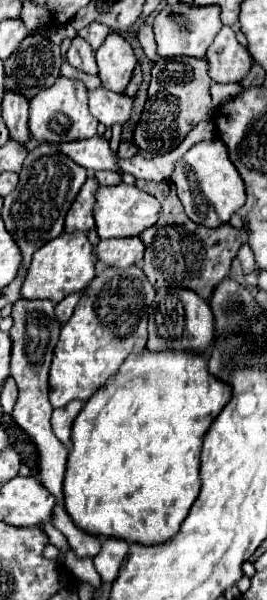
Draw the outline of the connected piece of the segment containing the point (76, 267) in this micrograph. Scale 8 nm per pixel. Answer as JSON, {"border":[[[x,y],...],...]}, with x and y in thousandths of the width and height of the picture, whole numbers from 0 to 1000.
{"border":[[[296,385],[228,388],[221,395],[176,402],[154,415],[139,415],[109,442],[94,472],[79,478],[79,498],[101,498],[101,502],[184,498],[221,505],[251,492],[296,488],[303,482],[318,482],[348,462],[356,462],[356,425],[318,388],[296,388]]]}

